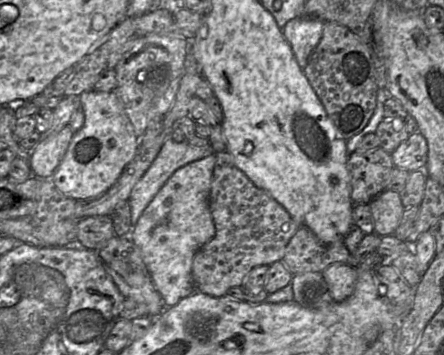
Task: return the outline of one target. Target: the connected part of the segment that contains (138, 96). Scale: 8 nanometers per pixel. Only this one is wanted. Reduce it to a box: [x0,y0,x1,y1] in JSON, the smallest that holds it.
[114,35,189,138]

